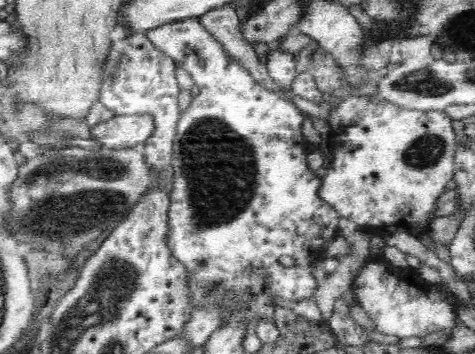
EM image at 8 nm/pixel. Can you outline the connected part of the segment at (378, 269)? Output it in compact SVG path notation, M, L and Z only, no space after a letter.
M368 259L355 279L352 291L378 332L397 338L424 337L438 331L445 331L449 336L457 316L458 302L447 300L439 286L425 281L410 282L412 290L398 290L400 282L408 282L412 271L410 266L406 270L400 270L400 267L395 268L384 259Z

